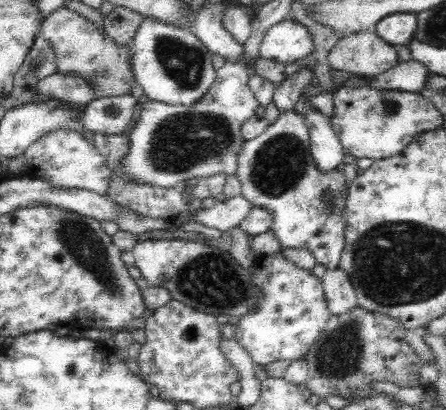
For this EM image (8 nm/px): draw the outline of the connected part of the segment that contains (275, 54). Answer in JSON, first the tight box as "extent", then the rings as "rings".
{"extent":[259,16,313,64],"rings":[[[290,16],[266,30],[259,57],[282,64],[300,60],[313,52],[313,39],[304,24]]]}

